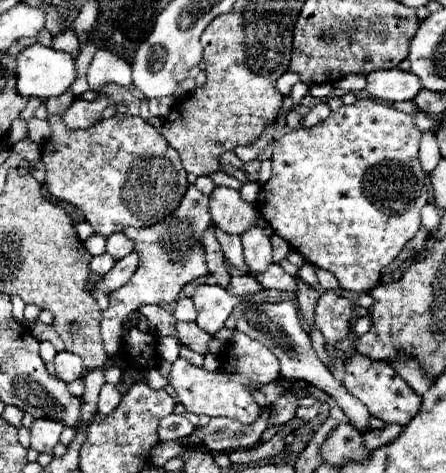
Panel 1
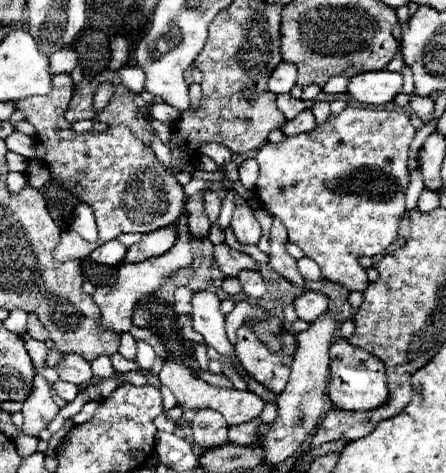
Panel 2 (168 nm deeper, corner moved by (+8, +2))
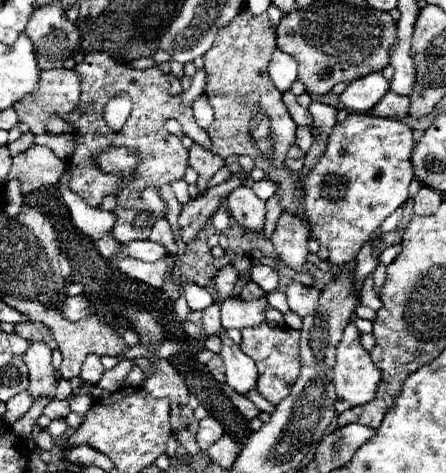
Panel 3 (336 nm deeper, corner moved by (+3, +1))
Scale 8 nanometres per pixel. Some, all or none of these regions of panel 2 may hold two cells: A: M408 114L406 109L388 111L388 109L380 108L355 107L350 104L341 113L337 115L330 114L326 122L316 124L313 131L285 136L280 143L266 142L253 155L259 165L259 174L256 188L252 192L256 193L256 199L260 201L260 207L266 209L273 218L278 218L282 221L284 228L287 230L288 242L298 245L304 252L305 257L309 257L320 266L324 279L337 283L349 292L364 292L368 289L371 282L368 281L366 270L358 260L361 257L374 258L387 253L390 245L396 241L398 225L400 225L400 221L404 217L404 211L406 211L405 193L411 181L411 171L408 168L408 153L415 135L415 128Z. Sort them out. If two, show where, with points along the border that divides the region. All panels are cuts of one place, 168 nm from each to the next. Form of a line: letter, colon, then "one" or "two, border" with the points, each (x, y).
A: one

